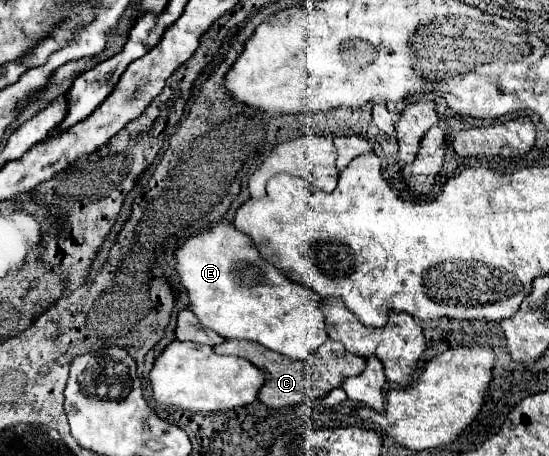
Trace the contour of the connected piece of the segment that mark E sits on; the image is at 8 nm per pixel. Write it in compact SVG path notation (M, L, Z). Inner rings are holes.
M219 222L201 234L189 236L175 248L173 258L179 286L189 298L189 310L201 326L219 336L251 340L293 360L307 360L329 338L319 296L261 260L249 236L233 230L231 224Z

